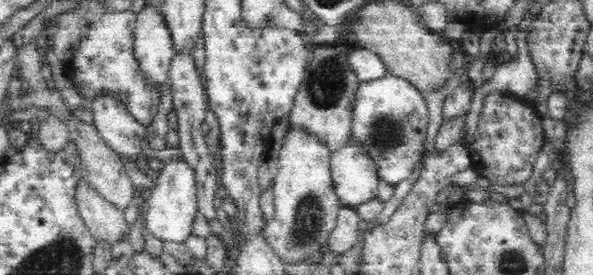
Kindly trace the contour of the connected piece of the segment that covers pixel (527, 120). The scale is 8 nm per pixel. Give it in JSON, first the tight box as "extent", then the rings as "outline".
{"extent":[469,91,545,186],"outline":[[[501,91],[490,92],[483,102],[474,141],[469,148],[470,164],[479,177],[488,177],[495,185],[523,186],[533,176],[530,167],[545,141],[541,120],[533,105],[513,100]]]}

